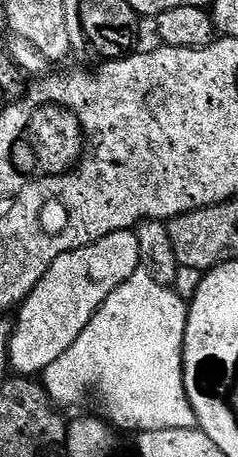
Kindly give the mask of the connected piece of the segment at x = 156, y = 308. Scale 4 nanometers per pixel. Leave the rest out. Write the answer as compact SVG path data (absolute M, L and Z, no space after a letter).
M140 269L129 277L129 281L109 293L89 325L85 325L81 337L77 337L77 341L73 341L73 345L69 345L69 349L41 373L42 385L56 404L79 403L90 391L96 391L107 406L106 418L116 428L124 427L133 433L194 428L193 405L185 393L183 380L183 342L189 303L175 291L171 287L162 287L149 272Z

